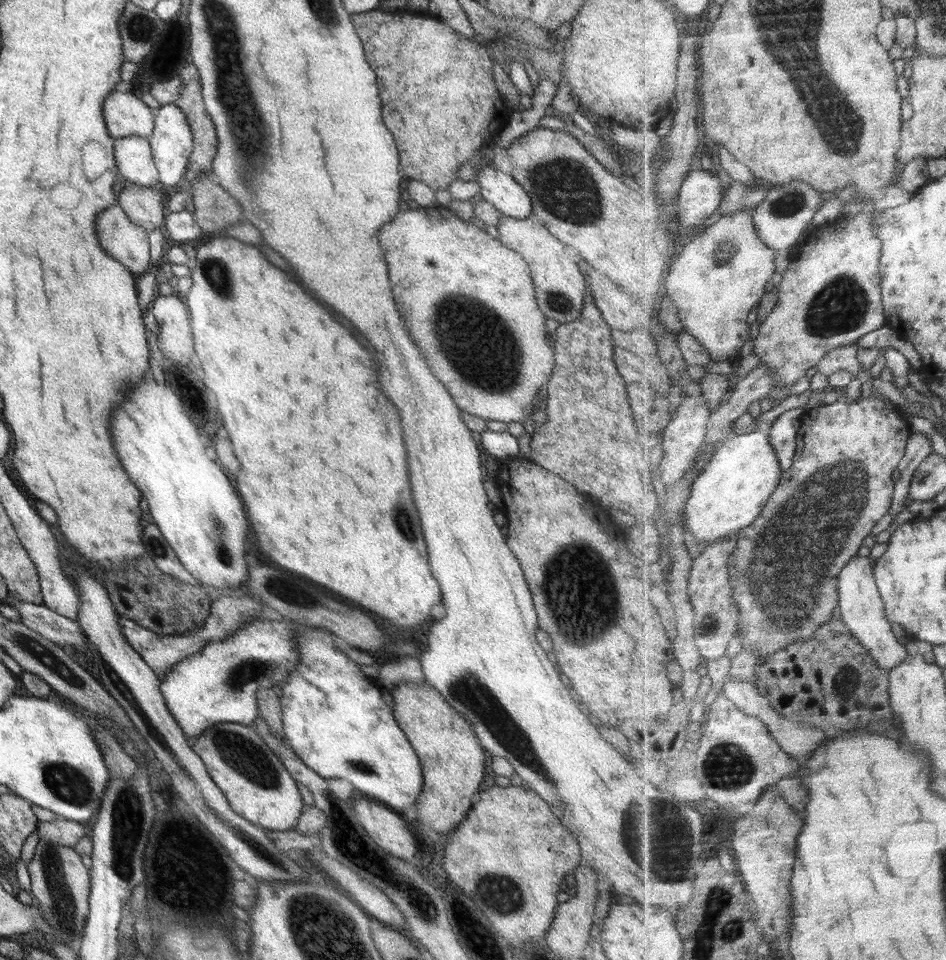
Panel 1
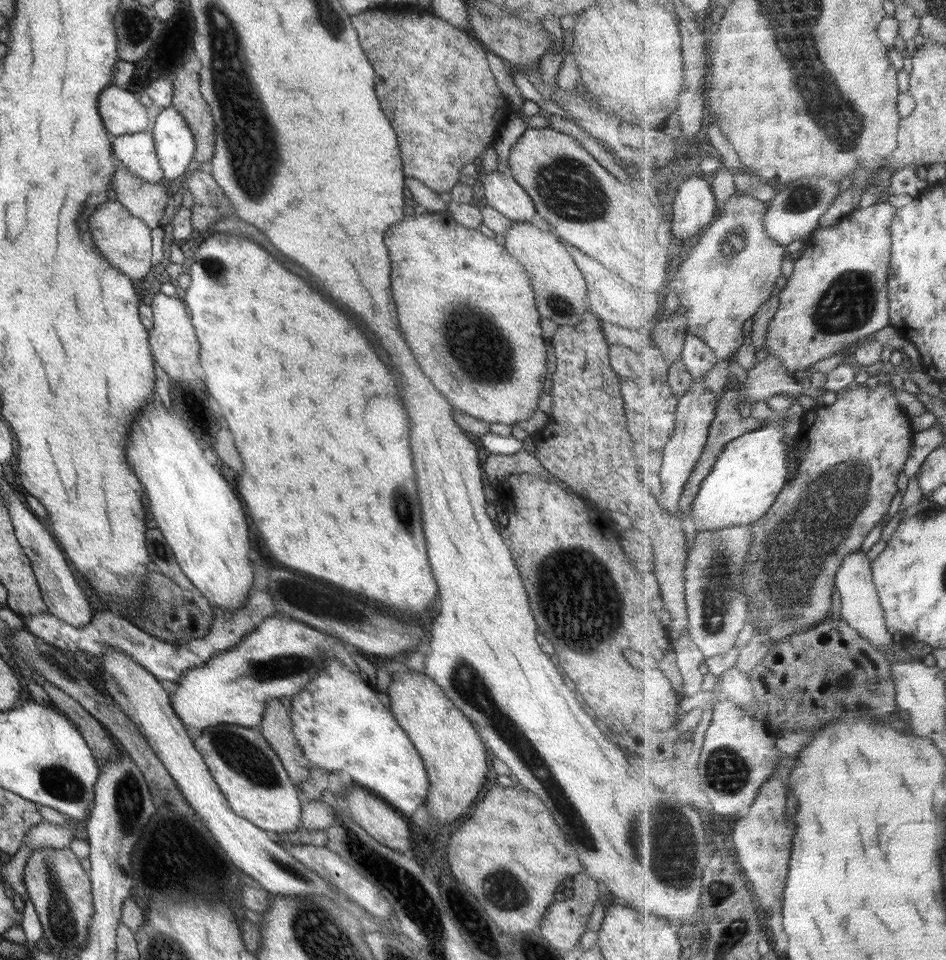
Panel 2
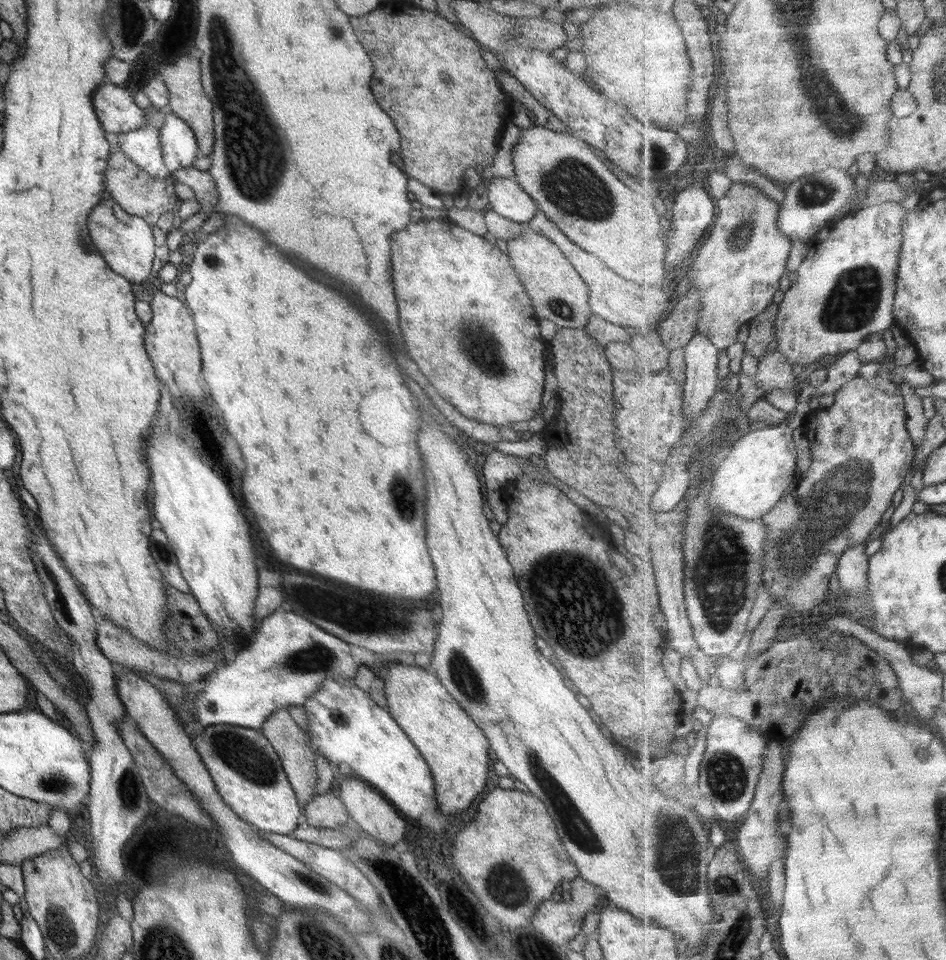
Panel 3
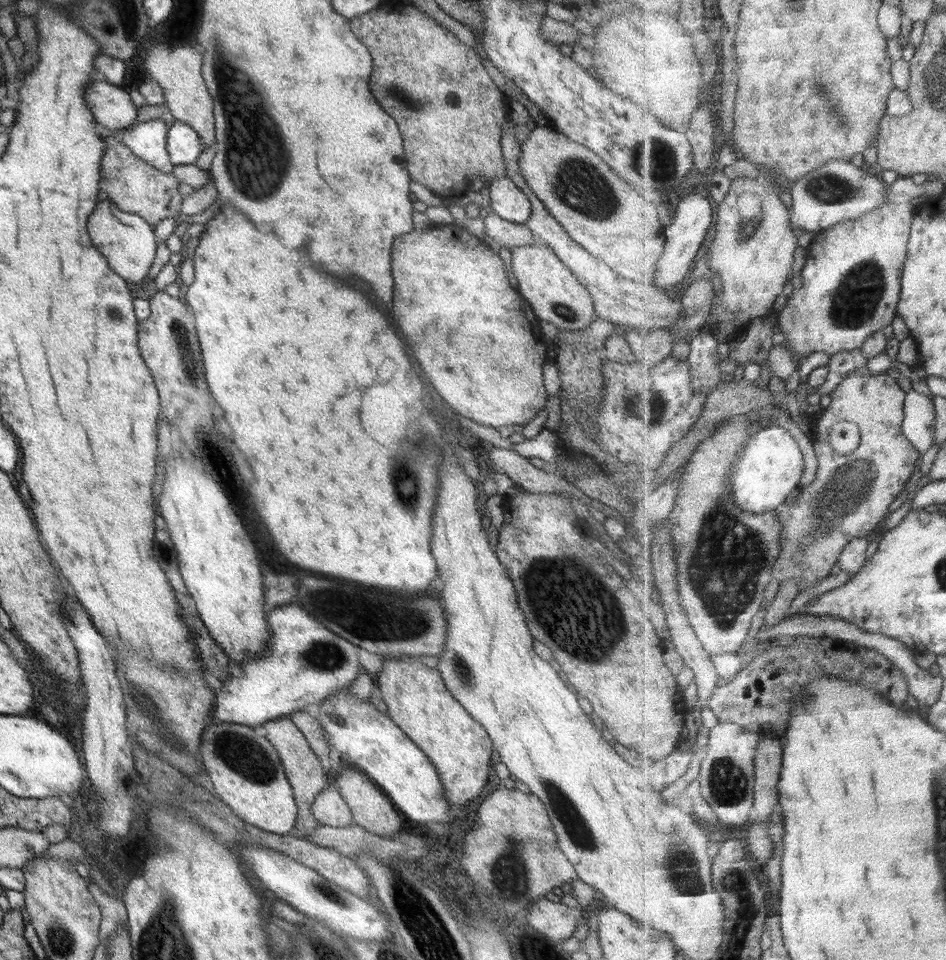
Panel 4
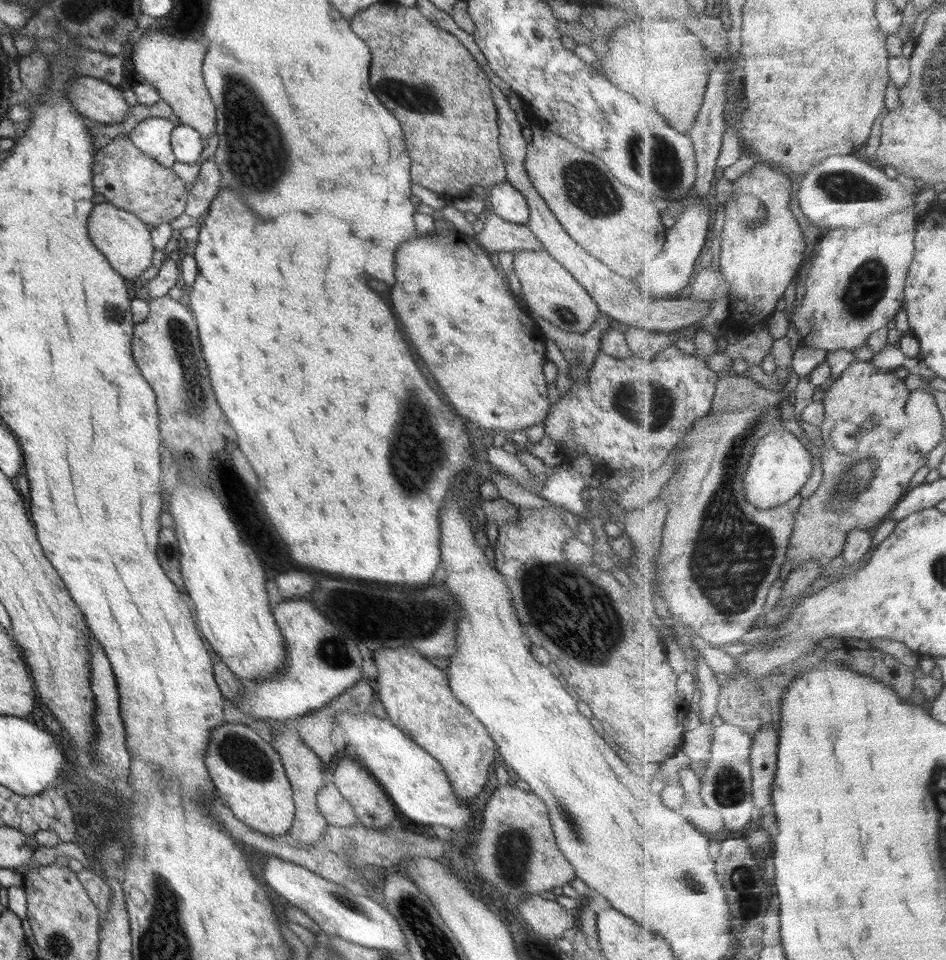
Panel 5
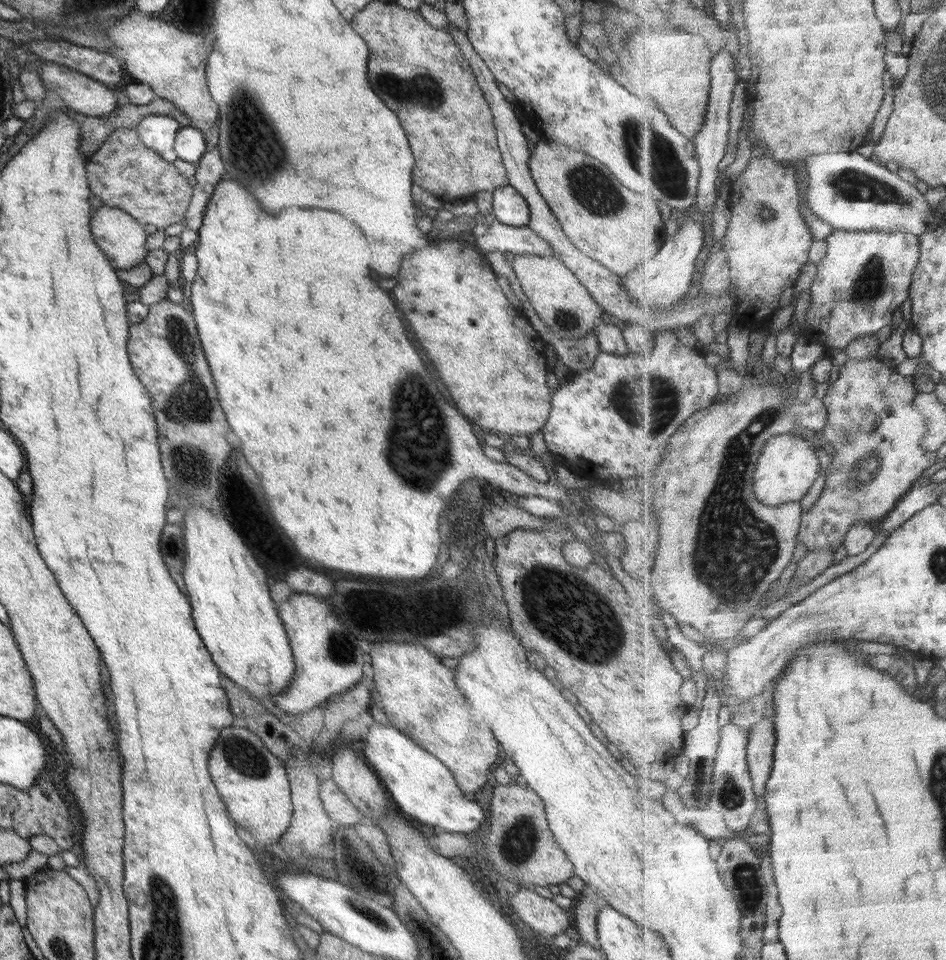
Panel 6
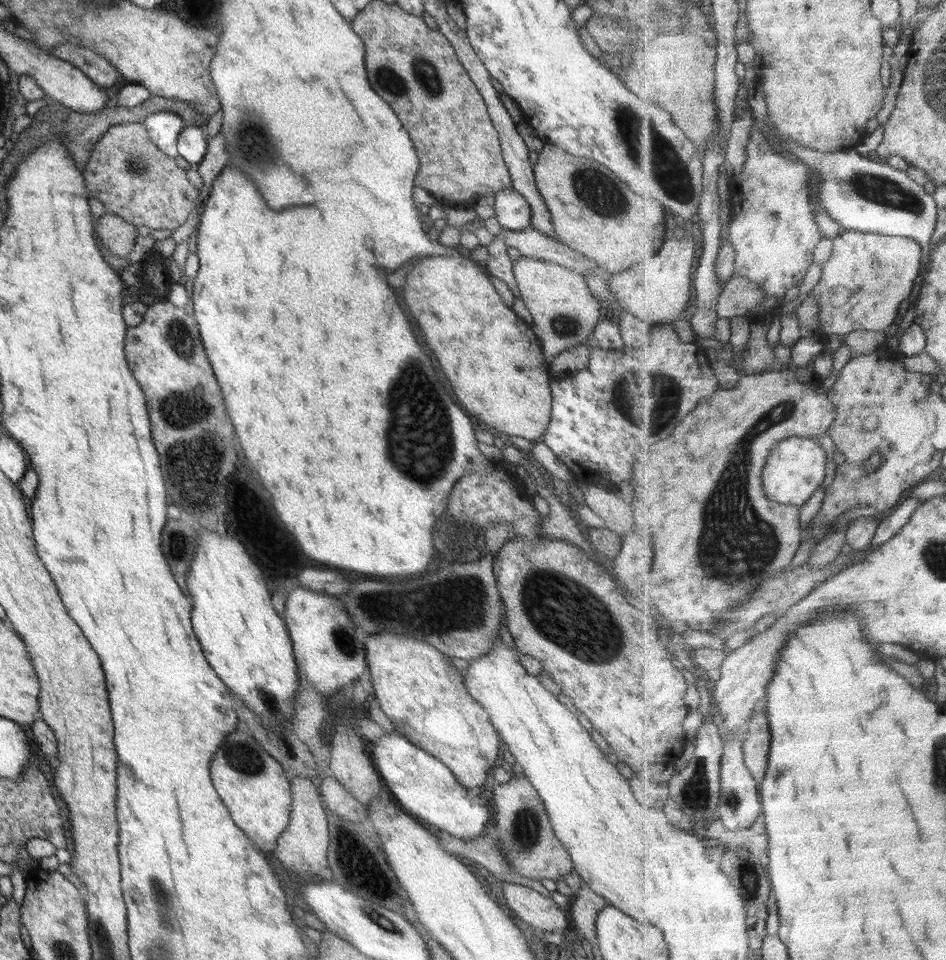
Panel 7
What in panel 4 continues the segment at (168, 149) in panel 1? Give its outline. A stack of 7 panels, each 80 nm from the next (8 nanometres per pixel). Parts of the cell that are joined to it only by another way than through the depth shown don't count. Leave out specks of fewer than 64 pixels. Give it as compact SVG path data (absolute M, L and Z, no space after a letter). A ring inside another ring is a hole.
M177 121L168 126L166 149L173 166L193 164L203 150L198 135L187 124Z

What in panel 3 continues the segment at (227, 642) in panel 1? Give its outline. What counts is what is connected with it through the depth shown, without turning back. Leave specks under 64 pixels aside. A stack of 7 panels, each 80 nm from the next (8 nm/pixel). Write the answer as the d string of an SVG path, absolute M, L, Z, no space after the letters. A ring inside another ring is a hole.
M277 609L258 622L254 634L247 643L231 659L224 661L212 676L201 680L201 687L194 696L187 696L192 702L194 722L202 727L219 723L236 727L259 729L260 726L278 708L298 711L302 704L316 691L320 684L328 678L352 680L356 675L358 663L349 655L346 642L327 634L322 628L315 626L310 620L304 619L293 611Z

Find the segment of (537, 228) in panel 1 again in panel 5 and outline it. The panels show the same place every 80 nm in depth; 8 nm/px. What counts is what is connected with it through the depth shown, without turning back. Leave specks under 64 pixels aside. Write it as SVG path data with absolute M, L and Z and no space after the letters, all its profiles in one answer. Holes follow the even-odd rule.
M520 250L513 254L512 270L520 284L520 298L529 311L546 320L549 325L565 333L581 335L601 320L596 302L570 275L570 272L555 262L542 250Z

